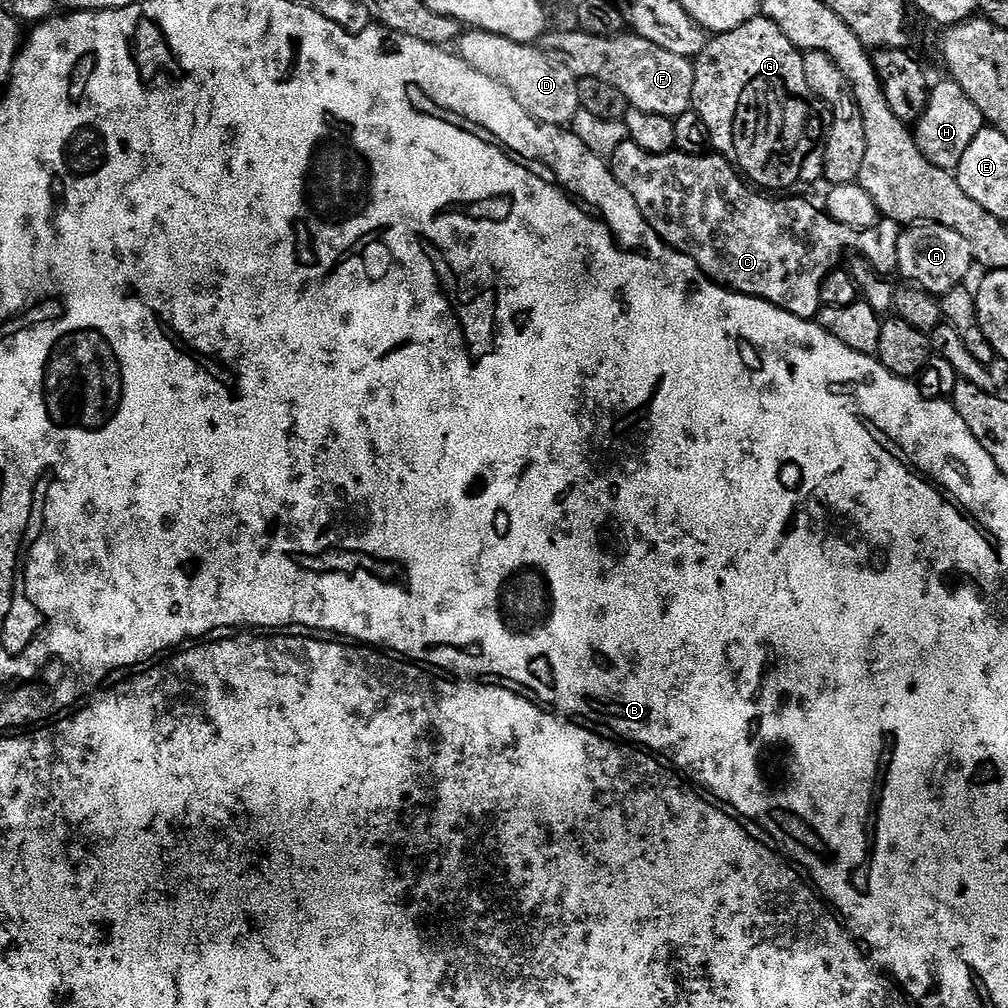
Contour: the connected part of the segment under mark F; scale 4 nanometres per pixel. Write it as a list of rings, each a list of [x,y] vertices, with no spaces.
[[[573,30],[573,32],[549,31],[542,40],[543,47],[555,59],[561,60],[577,78],[598,78],[598,82],[610,82],[610,86],[622,90],[626,94],[629,105],[638,110],[646,110],[646,114],[662,114],[678,117],[692,108],[694,94],[694,64],[687,56],[670,54],[670,50],[662,50],[662,46],[654,46],[654,42],[646,42],[646,38],[635,34],[618,36],[595,36],[589,32]]]

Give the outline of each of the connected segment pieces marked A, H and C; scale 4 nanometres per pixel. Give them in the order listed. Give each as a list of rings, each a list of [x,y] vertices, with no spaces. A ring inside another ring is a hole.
[[[921,222],[901,231],[896,266],[899,275],[902,274],[908,279],[905,281],[939,298],[963,281],[960,279],[974,268],[974,261],[970,242],[966,242],[966,238],[958,234],[958,230],[950,230],[941,224]]]
[[[944,78],[941,84],[933,83],[928,93],[926,110],[920,113],[920,119],[914,125],[914,135],[918,150],[930,163],[939,168],[955,170],[962,162],[970,142],[986,127],[983,114],[966,98],[966,90],[958,86],[951,78]]]
[[[627,140],[626,142],[622,142],[622,146],[618,146],[618,150],[614,150],[614,154],[610,157],[610,167],[616,181],[632,195],[634,202],[638,206],[638,210],[642,210],[642,218],[646,218],[648,225],[650,225],[671,248],[690,257],[702,270],[704,276],[707,276],[709,280],[713,280],[713,282],[719,284],[722,288],[731,288],[734,292],[741,292],[743,296],[753,296],[759,300],[770,302],[774,306],[778,306],[782,310],[794,314],[800,320],[815,321],[817,317],[819,317],[822,307],[820,303],[822,282],[831,272],[837,271],[837,269],[841,267],[846,253],[849,250],[855,250],[858,246],[858,231],[842,226],[838,222],[834,222],[829,218],[827,211],[820,209],[819,212],[808,200],[773,198],[771,195],[749,186],[742,179],[741,173],[737,171],[734,165],[719,154],[691,156],[685,152],[677,152],[675,150],[667,152],[666,154],[650,154],[649,152],[644,152],[642,146],[638,146],[633,140]]]

